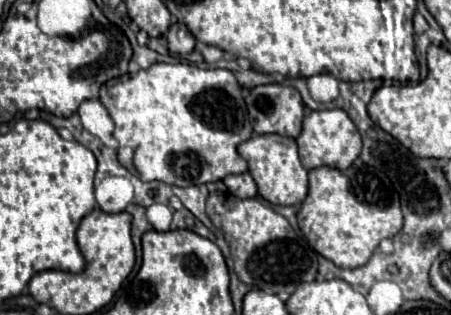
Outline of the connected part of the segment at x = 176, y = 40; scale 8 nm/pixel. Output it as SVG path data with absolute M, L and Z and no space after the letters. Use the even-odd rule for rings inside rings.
M176 21L170 29L168 29L168 49L172 53L178 53L178 55L188 55L194 51L196 47L196 39L192 37L192 33L188 31L188 27L180 21Z

